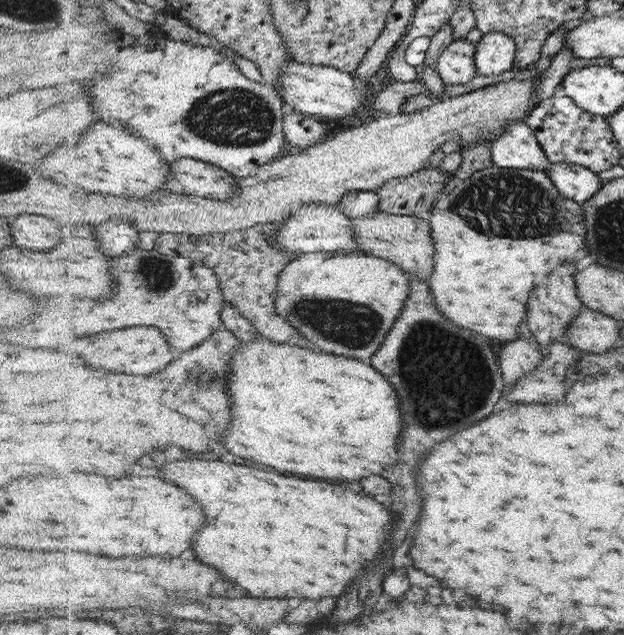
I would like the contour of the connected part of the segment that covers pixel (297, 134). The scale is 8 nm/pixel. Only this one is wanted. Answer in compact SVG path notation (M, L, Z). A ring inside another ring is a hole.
M290 104L285 105L285 122L287 139L292 146L301 150L310 149L329 135L324 129L324 122L314 120L311 115L304 112L298 112Z

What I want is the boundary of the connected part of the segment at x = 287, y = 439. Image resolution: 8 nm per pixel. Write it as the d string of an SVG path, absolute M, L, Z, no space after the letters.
M262 335L254 341L244 342L236 350L228 369L234 422L224 432L224 446L236 456L292 474L340 480L380 474L384 466L396 460L394 448L400 436L402 416L394 388L374 368L369 361L278 343Z

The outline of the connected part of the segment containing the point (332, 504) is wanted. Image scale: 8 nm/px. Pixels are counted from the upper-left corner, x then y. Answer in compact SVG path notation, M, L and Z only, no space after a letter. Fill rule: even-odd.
M178 460L178 462L170 462L164 466L164 478L172 480L174 484L178 484L180 488L188 490L196 502L200 502L206 508L208 514L208 522L206 528L196 536L194 540L194 548L196 548L196 556L198 560L202 560L204 564L214 566L216 570L220 570L224 576L228 576L230 580L246 586L254 596L260 598L324 598L324 596L340 596L344 592L344 586L348 582L354 580L354 576L360 574L360 570L364 570L364 566L368 566L370 562L374 562L382 550L384 550L384 542L386 542L386 530L390 528L390 510L382 508L376 500L366 498L360 494L354 494L342 486L334 486L334 484L326 484L326 482L314 482L314 480L302 480L296 476L280 476L274 472L266 472L266 470L256 470L256 468L248 468L248 466L240 466L240 464L228 464L228 462L214 462L214 460Z

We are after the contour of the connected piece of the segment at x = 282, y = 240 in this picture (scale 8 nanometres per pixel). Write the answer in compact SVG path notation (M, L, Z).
M306 204L292 211L290 219L284 221L276 231L275 242L280 250L296 253L317 253L340 250L357 250L353 240L354 228L350 217L344 216L336 205Z

